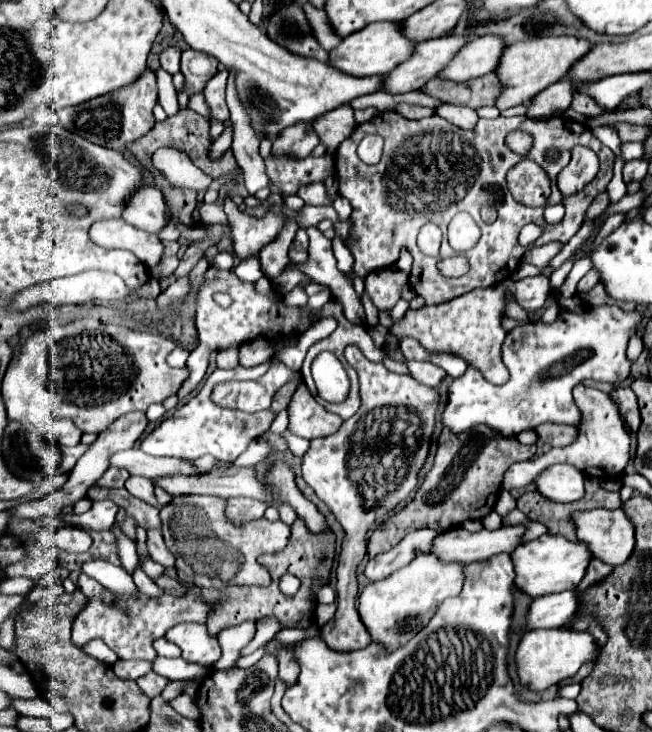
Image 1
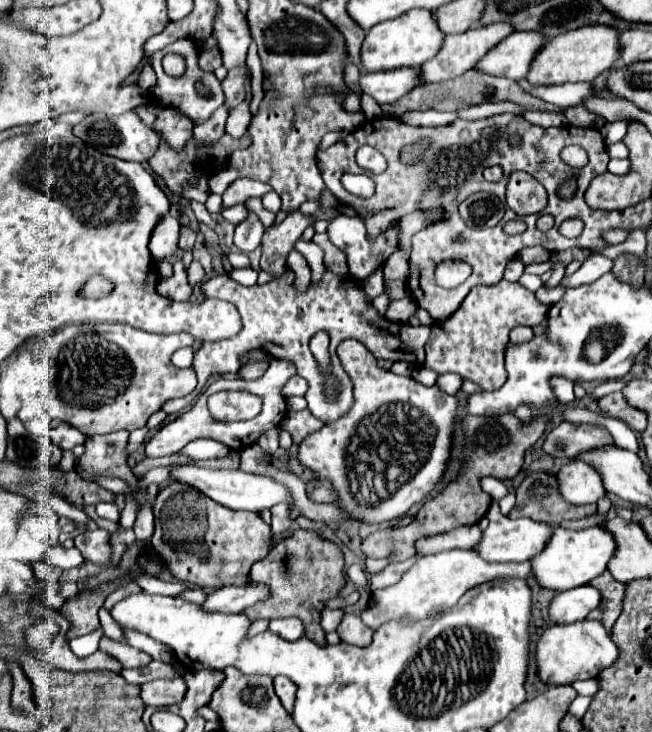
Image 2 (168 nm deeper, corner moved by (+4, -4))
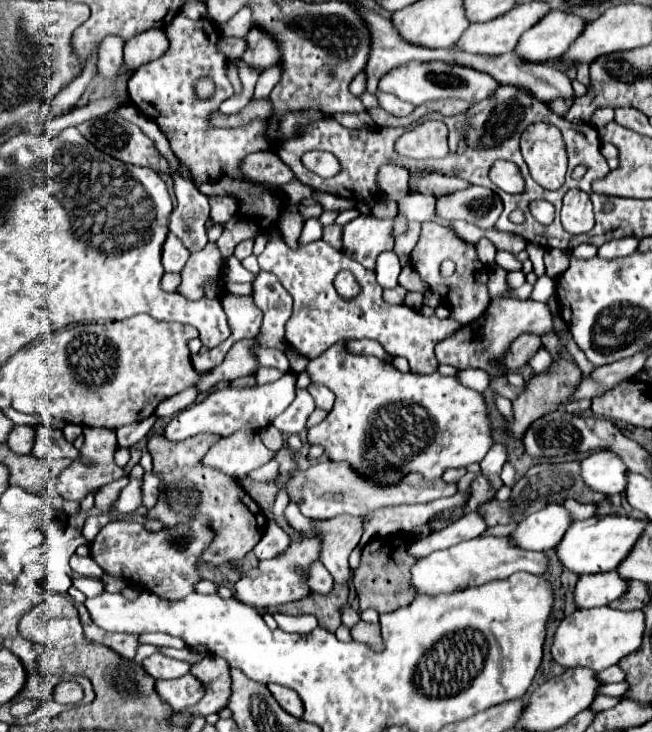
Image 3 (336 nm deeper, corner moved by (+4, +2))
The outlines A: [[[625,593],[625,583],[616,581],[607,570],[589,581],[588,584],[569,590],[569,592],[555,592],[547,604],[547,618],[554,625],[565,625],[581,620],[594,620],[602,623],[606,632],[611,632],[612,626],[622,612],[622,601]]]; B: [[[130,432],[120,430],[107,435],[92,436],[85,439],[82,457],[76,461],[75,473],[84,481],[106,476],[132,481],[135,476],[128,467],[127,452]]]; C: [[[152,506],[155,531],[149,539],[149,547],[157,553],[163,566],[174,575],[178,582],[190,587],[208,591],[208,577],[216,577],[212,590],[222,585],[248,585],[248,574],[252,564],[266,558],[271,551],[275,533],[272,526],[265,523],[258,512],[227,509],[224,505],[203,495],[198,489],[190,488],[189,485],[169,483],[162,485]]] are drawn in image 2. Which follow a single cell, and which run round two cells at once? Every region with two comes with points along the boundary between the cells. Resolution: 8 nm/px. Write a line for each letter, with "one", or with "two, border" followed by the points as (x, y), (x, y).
A: two, border (586, 584), (589, 584), (598, 591), (600, 599), (585, 619)
B: one
C: one

